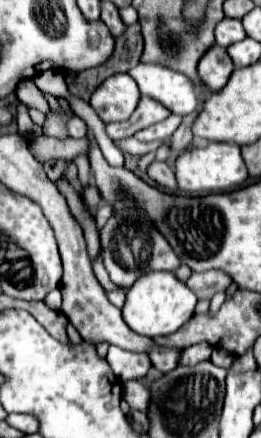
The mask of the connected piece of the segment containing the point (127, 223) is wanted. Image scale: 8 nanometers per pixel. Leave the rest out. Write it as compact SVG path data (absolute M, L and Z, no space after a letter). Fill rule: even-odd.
M128 206L112 214L110 220L100 230L102 242L102 260L104 268L110 274L110 280L122 288L130 288L140 276L154 272L154 270L168 270L174 272L180 266L178 256L174 254L168 240L156 228L156 224L146 216L146 210L138 206Z

